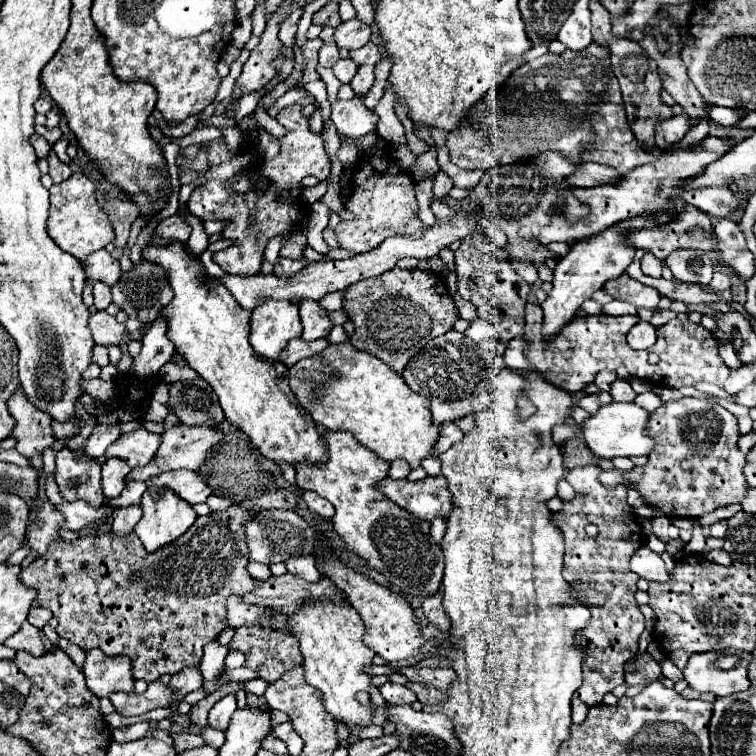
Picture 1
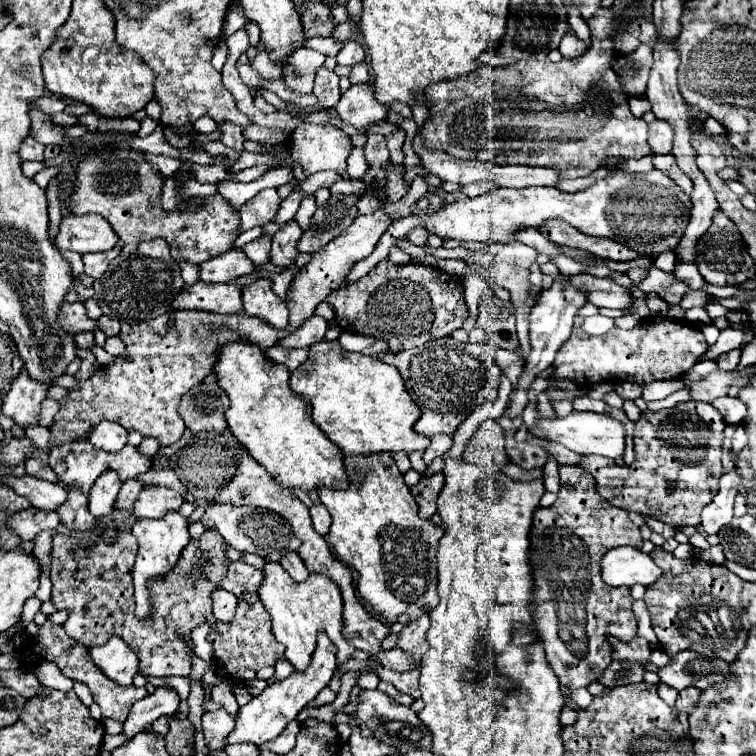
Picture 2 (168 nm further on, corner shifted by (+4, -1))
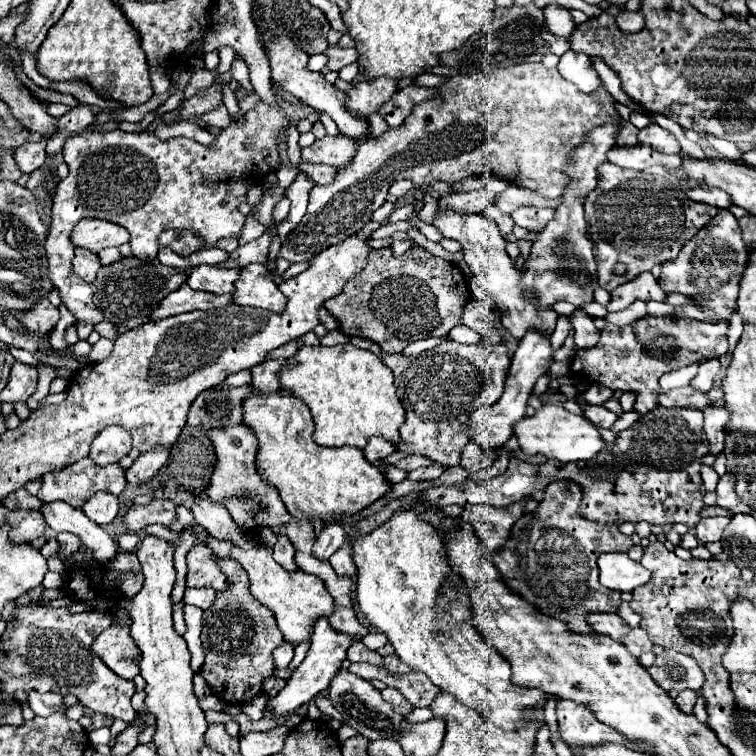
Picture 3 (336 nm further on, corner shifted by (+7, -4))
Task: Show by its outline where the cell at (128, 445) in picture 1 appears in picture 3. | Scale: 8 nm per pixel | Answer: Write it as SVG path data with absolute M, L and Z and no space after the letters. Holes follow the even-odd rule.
M80 458L76 464L70 464L66 466L64 470L58 470L58 472L48 472L42 476L42 488L38 492L38 498L40 500L66 500L68 504L72 506L82 506L92 494L100 492L100 490L108 490L110 494L118 496L126 486L126 470L120 466L120 464L108 464L108 466L98 466L98 464L92 464L92 458Z

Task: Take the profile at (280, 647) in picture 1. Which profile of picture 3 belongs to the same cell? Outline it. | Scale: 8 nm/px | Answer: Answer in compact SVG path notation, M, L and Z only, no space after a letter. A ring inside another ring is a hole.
M218 560L222 572L228 576L228 580L232 582L232 588L228 592L218 592L220 600L216 600L216 608L208 608L204 610L204 626L202 626L202 644L206 650L206 660L200 668L200 674L204 676L204 680L208 682L210 690L214 692L214 696L218 696L220 700L228 702L228 704L238 704L238 702L246 702L252 696L256 696L262 690L262 680L268 678L274 670L274 660L272 660L272 650L282 646L284 640L280 636L280 630L276 626L276 620L272 616L272 612L268 612L268 608L264 608L258 600L252 598L250 594L250 582L248 576L244 572L244 568L236 562L236 560Z

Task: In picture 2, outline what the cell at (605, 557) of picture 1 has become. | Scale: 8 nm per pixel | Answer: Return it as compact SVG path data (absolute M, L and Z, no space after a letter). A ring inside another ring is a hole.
M561 465L559 477L561 489L557 501L551 507L537 509L533 515L529 561L535 577L535 601L531 603L531 611L545 645L547 661L555 669L561 685L571 693L603 675L611 663L609 637L631 641L637 633L629 589L609 587L601 579L599 561L607 549L619 545L641 547L643 539L627 511L603 501L595 488L595 479L583 467ZM569 625L585 627L585 635L573 637L567 629Z

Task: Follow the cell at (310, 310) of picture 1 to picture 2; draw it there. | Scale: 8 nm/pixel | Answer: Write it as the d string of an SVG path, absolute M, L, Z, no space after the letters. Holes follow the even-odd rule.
M313 315L313 317L307 319L295 333L291 333L291 335L285 337L285 339L281 339L277 345L279 345L279 347L285 347L285 349L309 347L309 345L313 345L313 343L319 343L319 341L323 339L325 331L327 331L327 323L325 323L321 317Z

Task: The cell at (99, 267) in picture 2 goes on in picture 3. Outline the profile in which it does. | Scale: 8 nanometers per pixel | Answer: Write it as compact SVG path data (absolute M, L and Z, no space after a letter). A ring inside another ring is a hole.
M76 248L76 256L72 260L72 266L74 266L74 272L86 280L86 282L94 282L96 278L96 272L98 268L102 266L100 260L98 260L98 254L94 252L84 252L84 248Z

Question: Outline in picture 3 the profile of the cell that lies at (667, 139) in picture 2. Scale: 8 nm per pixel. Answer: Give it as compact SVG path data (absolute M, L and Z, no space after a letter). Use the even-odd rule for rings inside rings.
M650 124L646 128L642 128L638 132L638 140L642 144L652 146L654 150L662 152L662 154L678 154L680 152L680 144L678 140L664 128L660 128L658 124Z

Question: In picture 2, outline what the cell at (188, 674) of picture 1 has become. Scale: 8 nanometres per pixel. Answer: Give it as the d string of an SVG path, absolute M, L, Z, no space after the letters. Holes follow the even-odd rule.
M157 687L155 693L143 697L141 701L137 701L131 711L127 721L123 723L123 733L125 739L133 739L137 733L141 733L145 729L145 725L151 725L155 719L163 717L163 715L173 715L179 707L179 695L175 689L167 689L167 687Z

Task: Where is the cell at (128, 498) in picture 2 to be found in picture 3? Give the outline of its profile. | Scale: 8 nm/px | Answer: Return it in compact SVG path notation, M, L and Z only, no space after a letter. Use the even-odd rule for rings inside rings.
M164 450L140 454L136 458L136 462L126 470L126 480L130 484L144 484L144 482L148 482L160 470L160 466L166 462L166 458L168 458L168 452L164 452Z

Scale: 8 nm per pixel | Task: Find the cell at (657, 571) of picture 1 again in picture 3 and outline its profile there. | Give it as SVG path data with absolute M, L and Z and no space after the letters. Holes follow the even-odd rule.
M600 554L598 568L600 584L618 592L632 592L638 586L648 584L652 578L652 572L646 570L640 562L632 560L628 554Z

